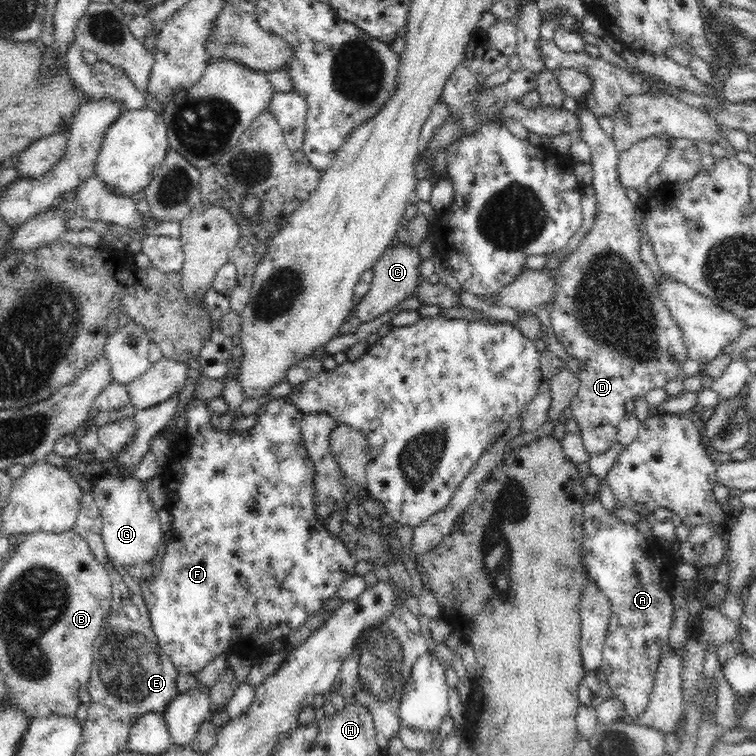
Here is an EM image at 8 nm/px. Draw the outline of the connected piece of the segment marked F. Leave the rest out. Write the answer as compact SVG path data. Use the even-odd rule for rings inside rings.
M193 396L193 399L186 405L185 412L187 428L180 431L179 438L170 447L170 462L164 468L162 474L166 493L165 507L174 517L170 528L165 553L161 560L160 573L150 575L139 580L141 595L146 601L152 631L160 643L161 654L168 656L174 663L178 673L194 674L200 673L204 666L216 660L221 654L230 650L232 646L240 644L240 640L250 642L250 652L268 654L271 645L276 640L286 642L288 636L298 630L300 626L316 614L322 606L335 596L336 591L350 578L354 576L356 561L350 556L348 549L339 537L334 537L326 529L326 522L320 520L314 510L315 486L314 476L316 470L308 456L308 451L303 445L301 437L301 420L304 413L286 397L270 400L264 403L257 411L256 424L246 432L233 433L230 430L216 430L211 423L212 414L209 411L208 402L200 401ZM250 504L256 504L256 514L250 514Z

